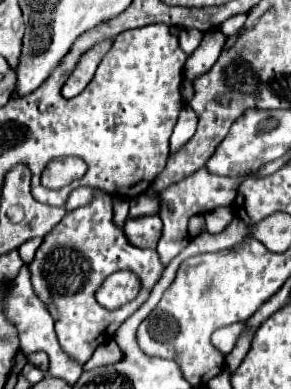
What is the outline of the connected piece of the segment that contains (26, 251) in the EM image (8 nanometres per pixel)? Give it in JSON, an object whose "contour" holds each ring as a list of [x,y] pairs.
{"contour":[[[35,237],[35,239],[29,239],[29,243],[23,243],[23,245],[19,247],[19,255],[21,255],[21,259],[23,259],[25,263],[29,263],[29,261],[33,259],[33,253],[35,253],[37,247],[41,245],[41,241],[43,241],[43,237]]]}

